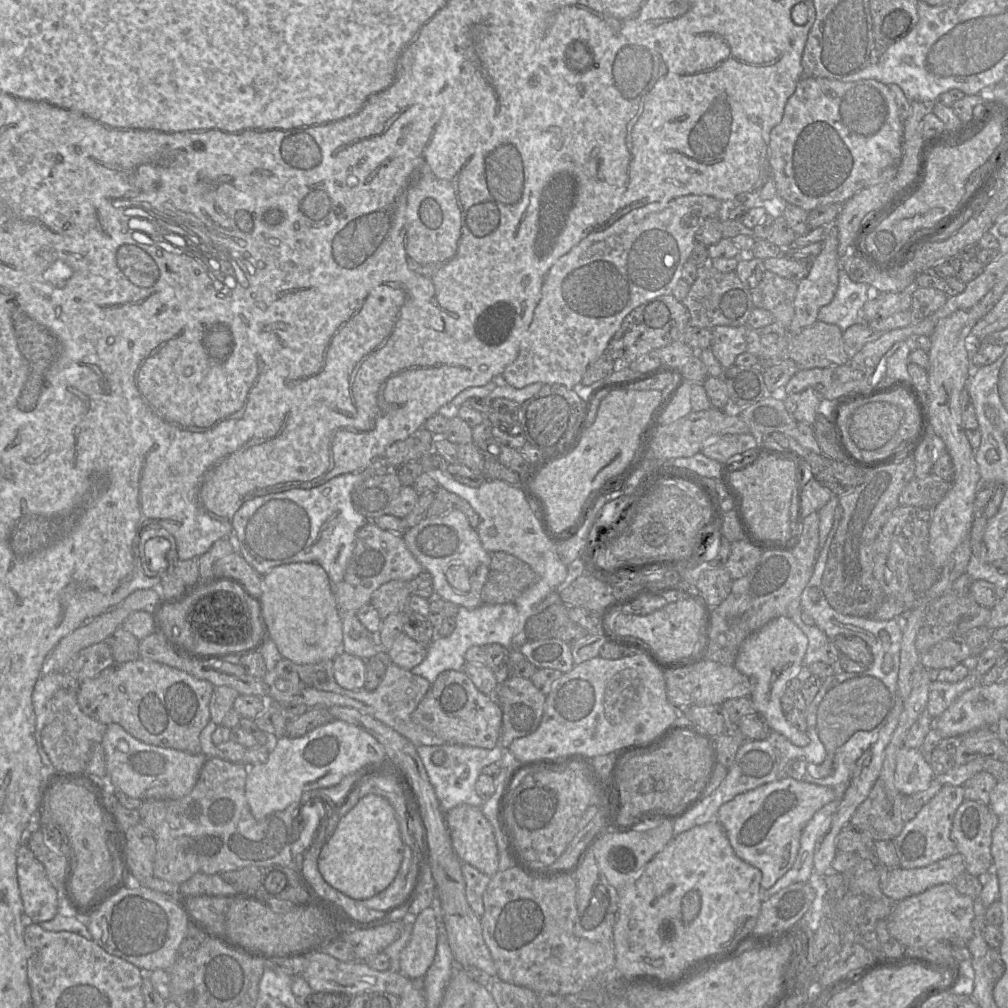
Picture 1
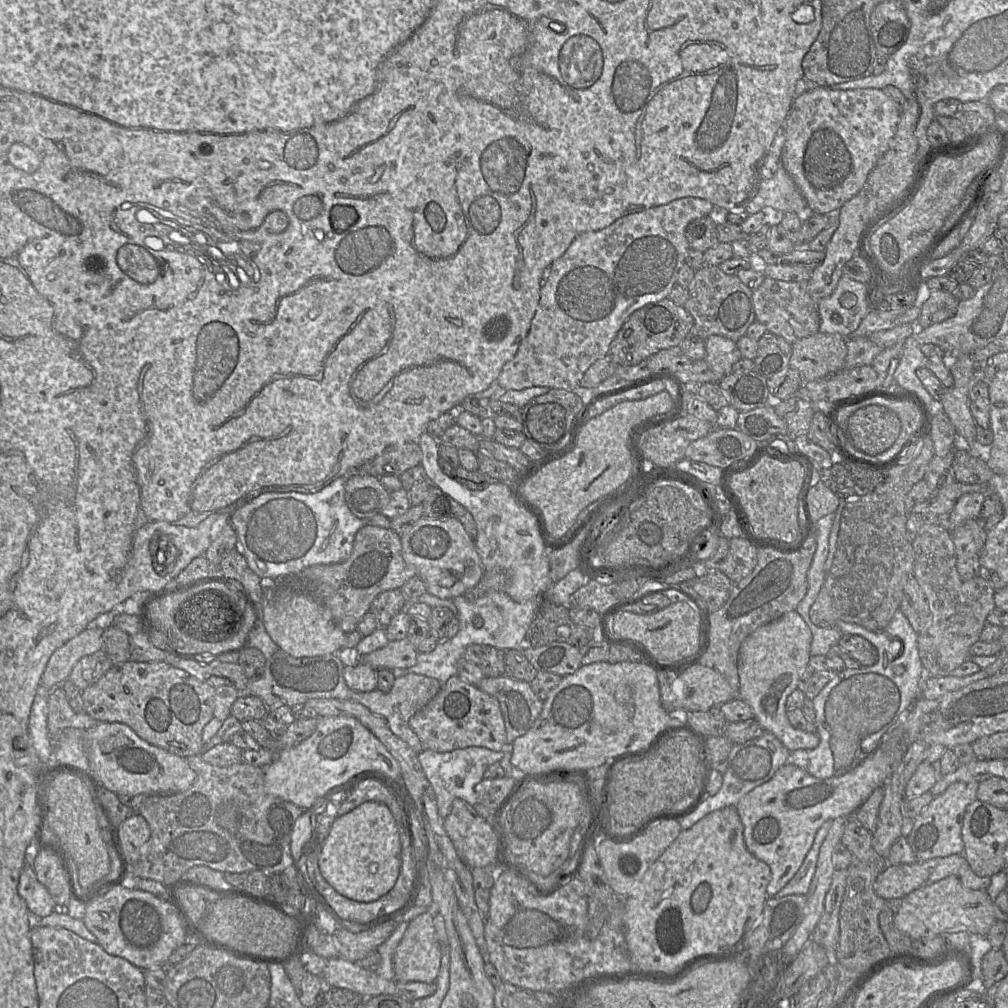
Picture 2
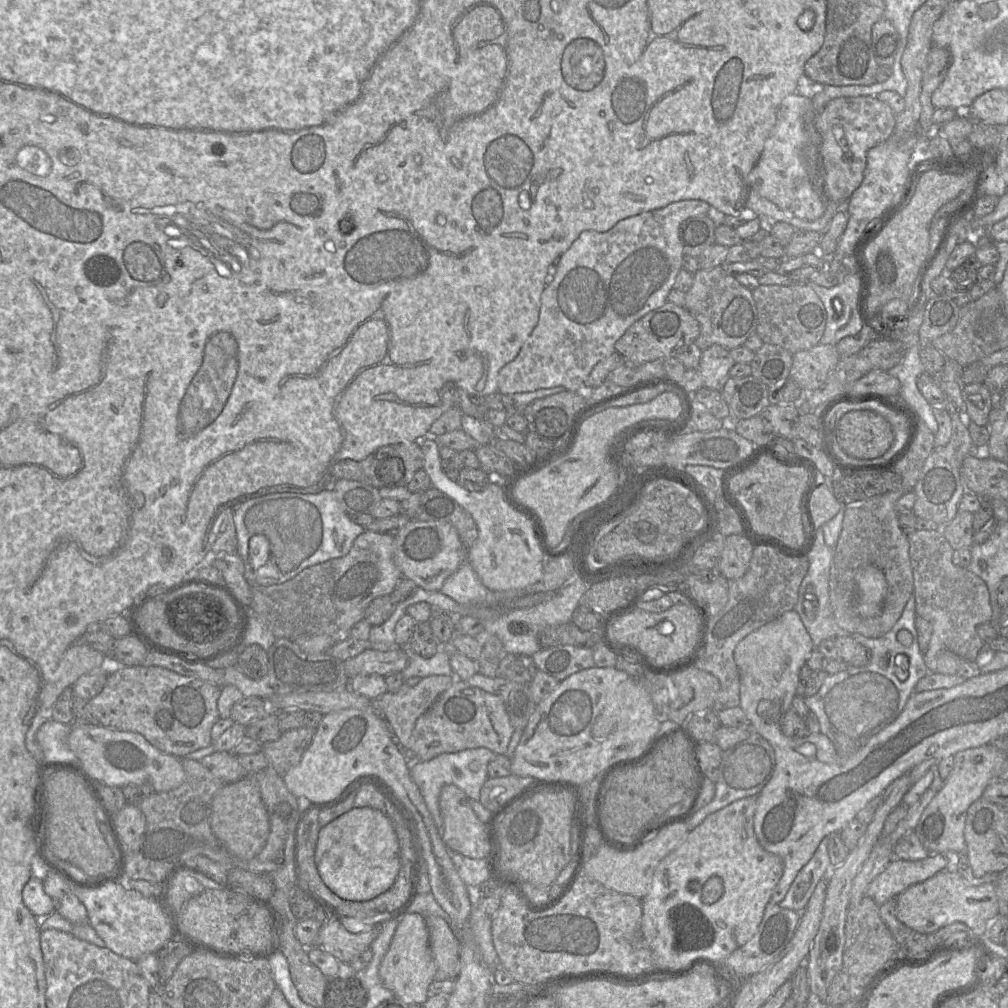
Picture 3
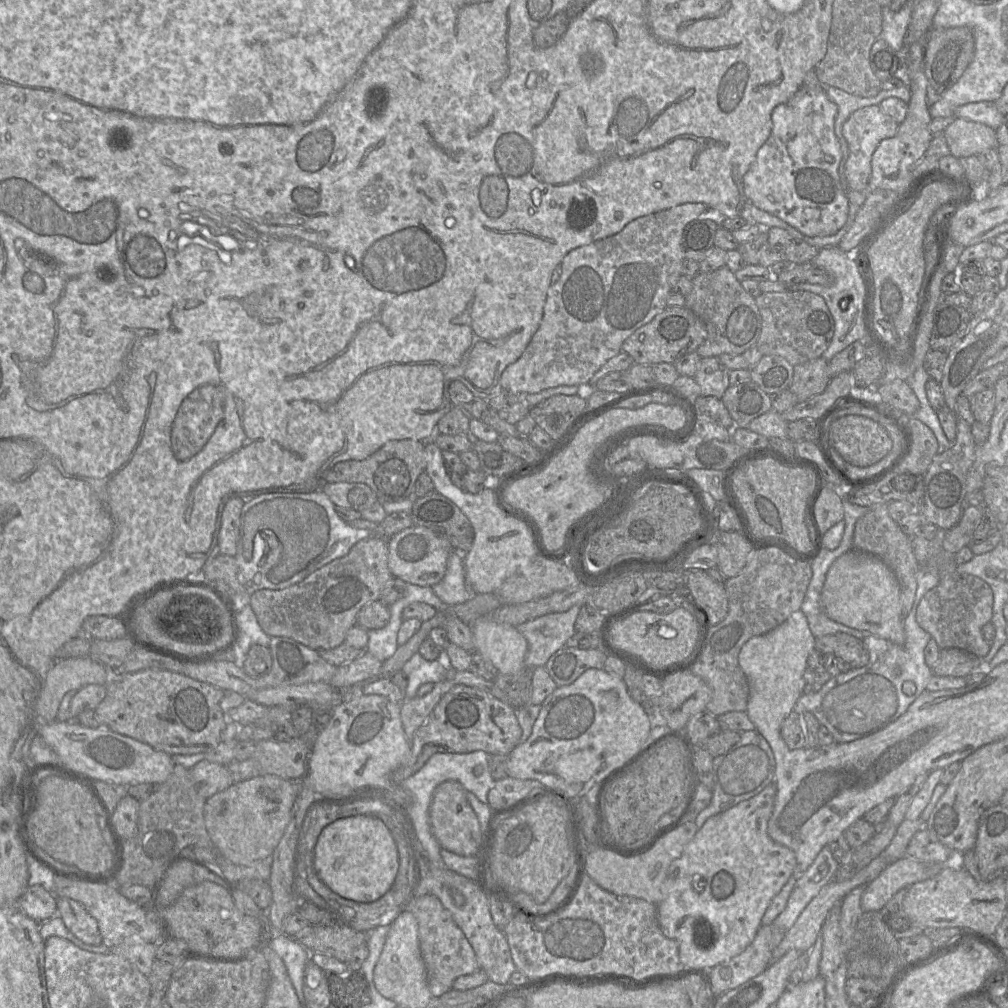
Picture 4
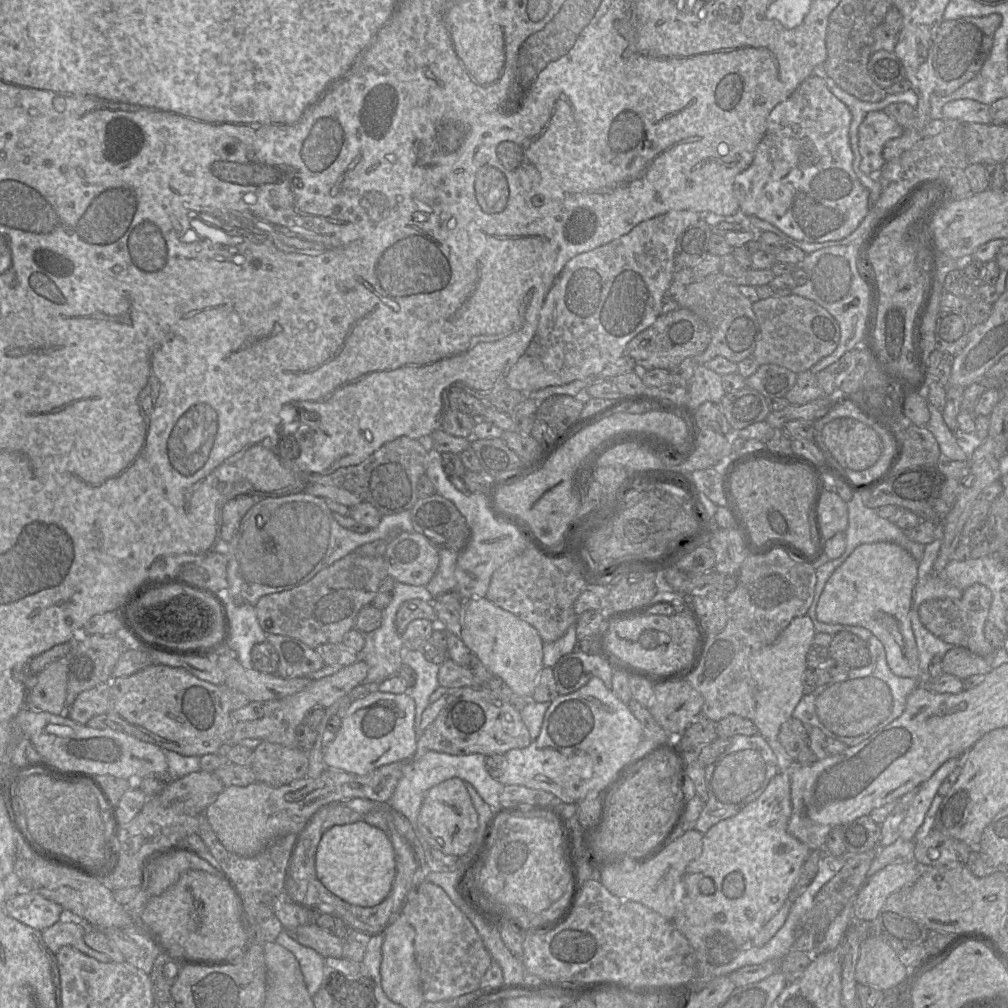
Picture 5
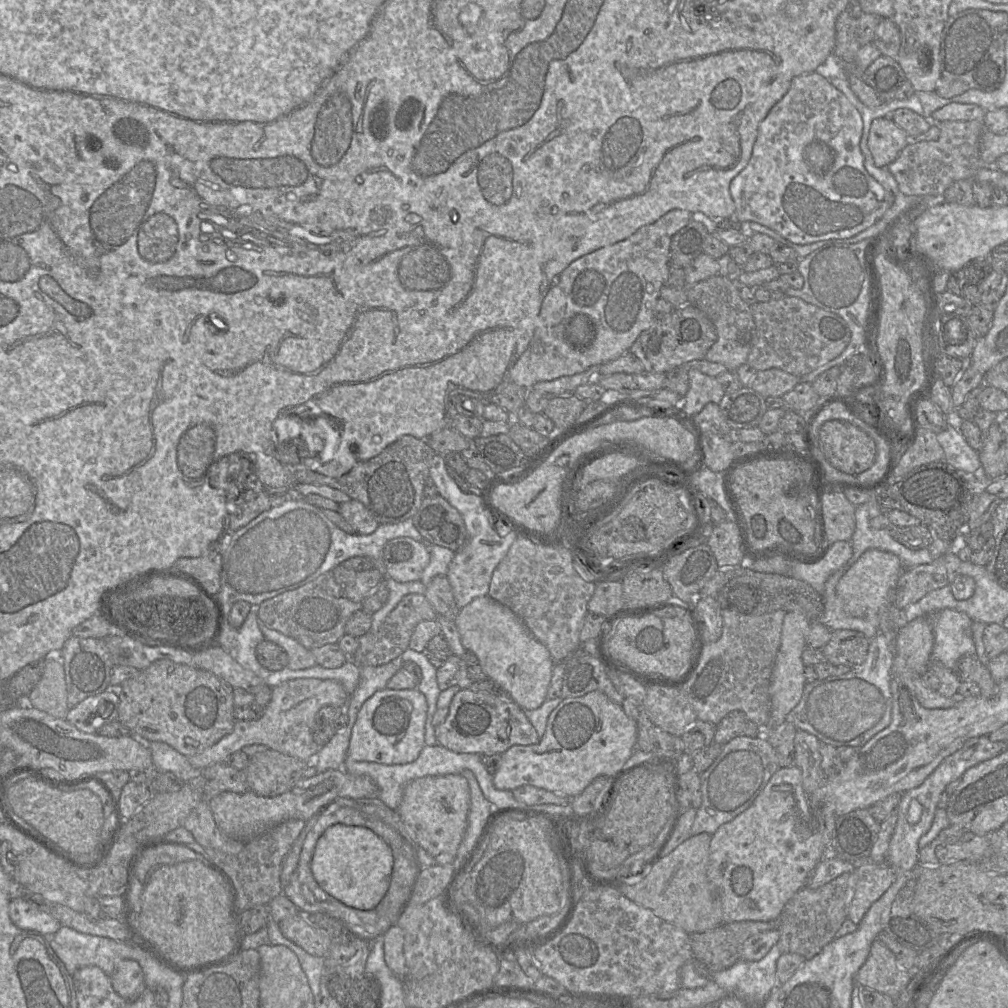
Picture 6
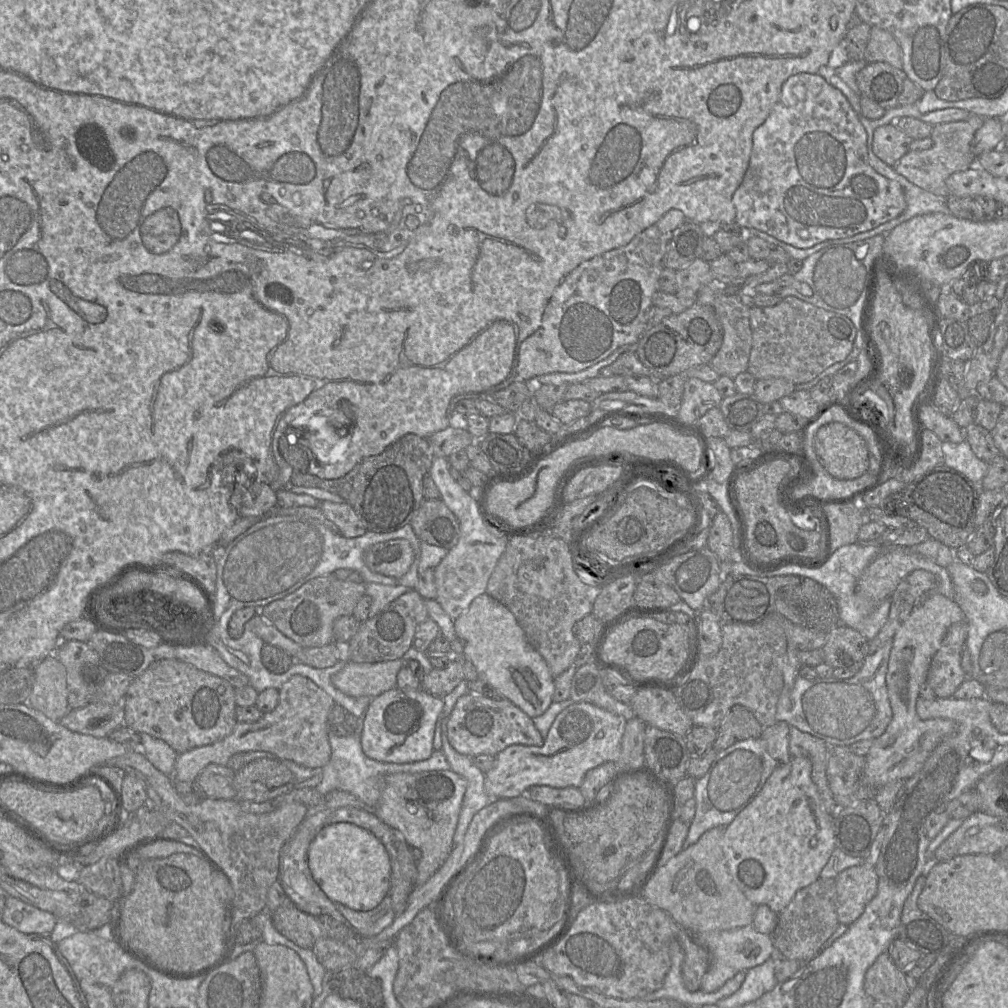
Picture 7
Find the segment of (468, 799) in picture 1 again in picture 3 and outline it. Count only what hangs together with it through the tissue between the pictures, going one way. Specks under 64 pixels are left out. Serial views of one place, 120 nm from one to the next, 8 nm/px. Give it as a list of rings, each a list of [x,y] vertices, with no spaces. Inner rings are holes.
[[[481,747],[455,753],[443,753],[429,761],[413,761],[411,763],[411,778],[418,786],[427,809],[429,810],[436,827],[439,829],[440,835],[443,827],[443,817],[439,806],[442,788],[445,785],[453,784],[464,791],[469,799],[479,801],[481,788],[489,778],[488,764],[495,755],[496,754],[491,750]],[[474,760],[480,762],[480,770],[477,772],[472,772],[469,769],[469,764]]]

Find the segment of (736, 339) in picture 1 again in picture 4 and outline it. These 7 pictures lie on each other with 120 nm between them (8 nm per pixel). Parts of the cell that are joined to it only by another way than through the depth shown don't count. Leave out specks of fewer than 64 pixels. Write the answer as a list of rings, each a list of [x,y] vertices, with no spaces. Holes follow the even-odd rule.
[[[718,357],[701,358],[694,376],[700,387],[701,396],[721,399],[729,384],[729,370]]]

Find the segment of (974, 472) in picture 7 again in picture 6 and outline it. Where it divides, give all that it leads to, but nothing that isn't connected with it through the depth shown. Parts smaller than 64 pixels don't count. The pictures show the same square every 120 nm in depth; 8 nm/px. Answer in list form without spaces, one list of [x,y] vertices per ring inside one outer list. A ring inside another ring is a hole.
[[[956,410],[945,415],[947,428],[937,434],[944,451],[944,461],[958,472],[974,473],[982,467],[978,451],[972,449],[963,437],[960,427],[964,420]]]

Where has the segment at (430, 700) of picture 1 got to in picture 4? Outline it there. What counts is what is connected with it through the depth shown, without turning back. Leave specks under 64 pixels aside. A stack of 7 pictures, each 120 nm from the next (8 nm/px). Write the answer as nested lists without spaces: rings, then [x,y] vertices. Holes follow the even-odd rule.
[[[465,685],[452,687],[435,706],[426,722],[411,740],[409,758],[390,774],[391,781],[401,785],[418,772],[435,753],[471,753],[484,751],[489,755],[509,755],[519,744],[522,729],[516,709],[492,695]]]

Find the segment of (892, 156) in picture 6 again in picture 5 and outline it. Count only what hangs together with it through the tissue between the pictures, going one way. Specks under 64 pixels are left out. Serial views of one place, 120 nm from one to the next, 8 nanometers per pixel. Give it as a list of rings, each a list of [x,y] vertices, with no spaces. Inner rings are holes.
[[[883,110],[867,113],[858,129],[861,171],[865,174],[879,172],[886,163],[882,155],[885,144],[900,137],[903,131],[904,129]]]

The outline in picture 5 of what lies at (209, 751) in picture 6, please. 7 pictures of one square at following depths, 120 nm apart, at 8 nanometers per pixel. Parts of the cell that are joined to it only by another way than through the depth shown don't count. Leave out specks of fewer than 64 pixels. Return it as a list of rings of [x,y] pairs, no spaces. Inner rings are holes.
[[[359,660],[354,664],[342,667],[335,674],[312,681],[300,692],[281,699],[264,702],[264,714],[261,718],[234,723],[232,736],[228,744],[238,744],[244,739],[259,739],[288,748],[297,748],[296,729],[302,724],[305,715],[314,707],[327,708],[331,706],[337,700],[347,695],[356,686],[363,683],[367,674],[367,664]]]

